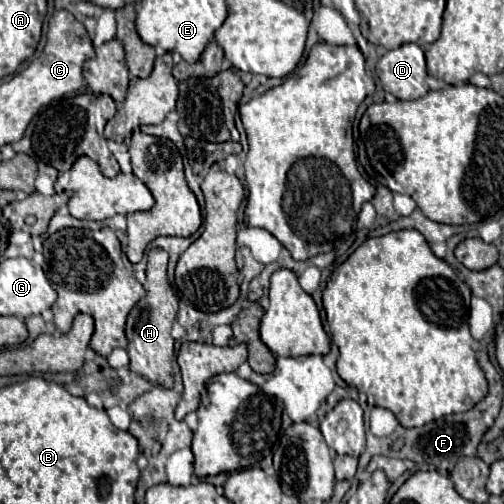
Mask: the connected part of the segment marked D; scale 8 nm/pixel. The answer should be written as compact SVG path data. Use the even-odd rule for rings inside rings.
M406 43L388 51L376 65L376 75L384 91L396 99L418 99L428 93L426 87L426 60L424 51L416 43Z

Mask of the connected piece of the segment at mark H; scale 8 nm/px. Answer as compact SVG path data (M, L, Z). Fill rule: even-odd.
M153 248L148 251L148 267L146 267L146 295L132 307L126 319L126 337L128 337L128 355L130 355L130 371L158 383L166 389L172 387L172 362L175 357L175 339L170 335L172 323L176 319L179 299L166 275L168 253Z

